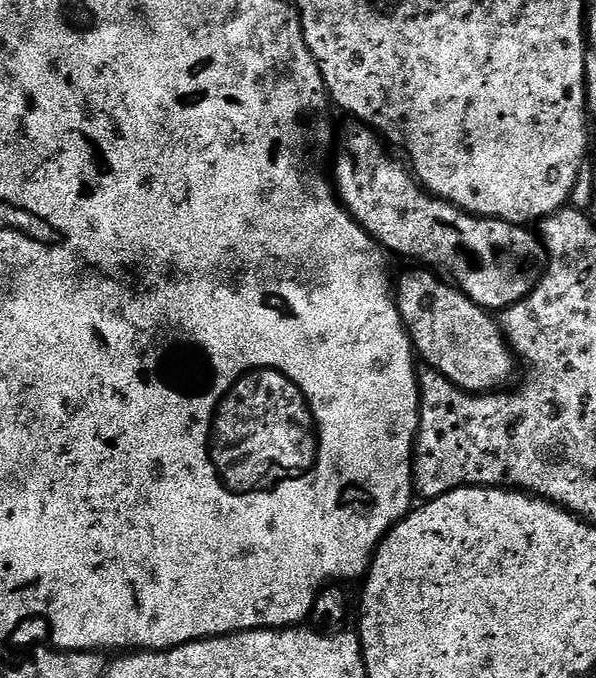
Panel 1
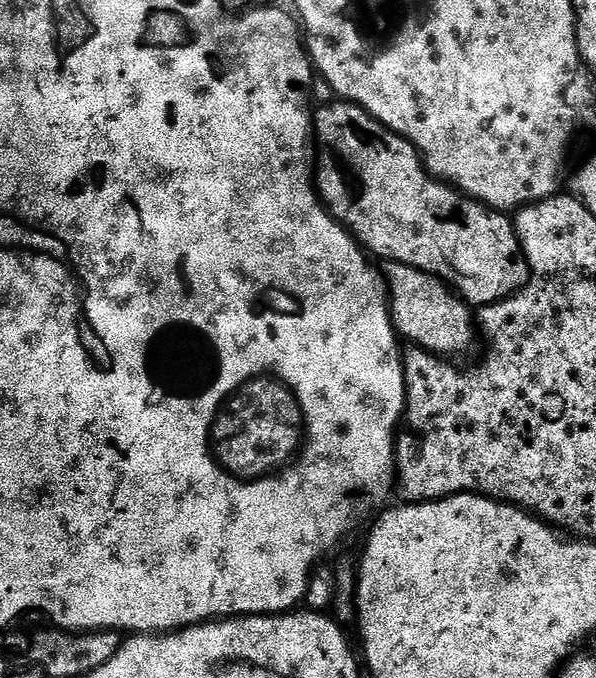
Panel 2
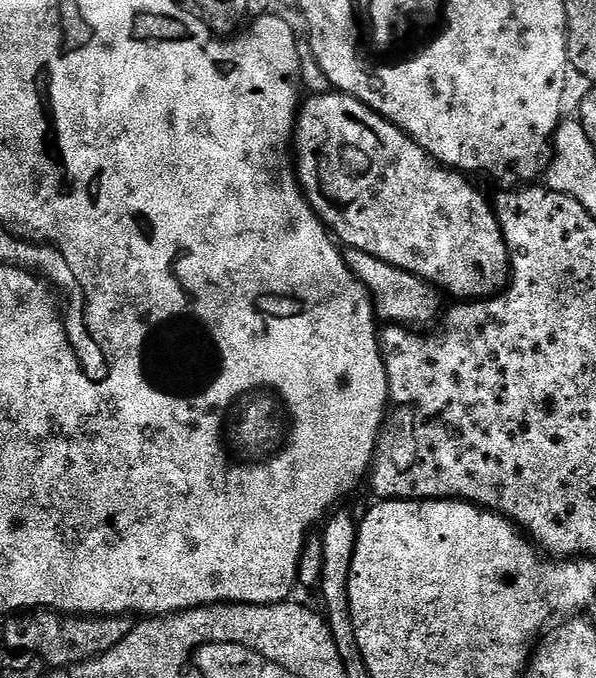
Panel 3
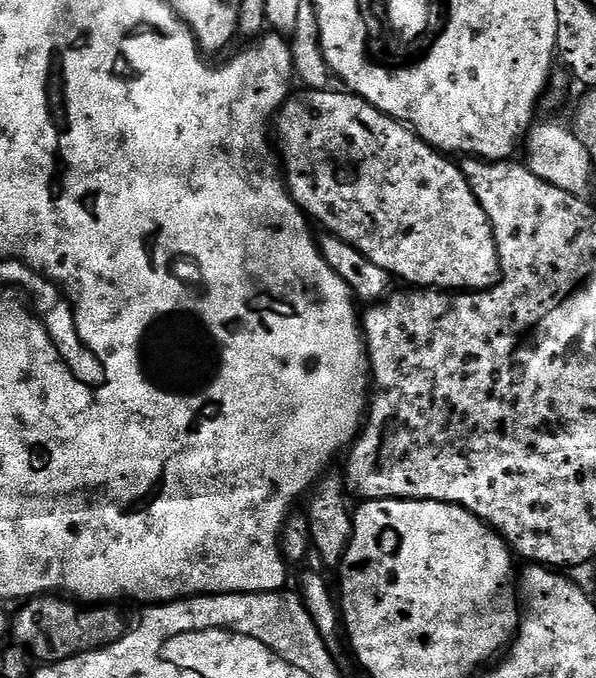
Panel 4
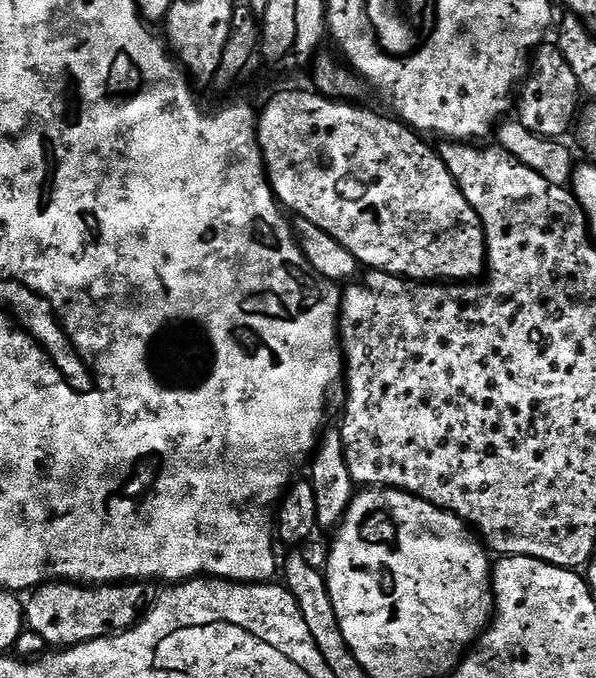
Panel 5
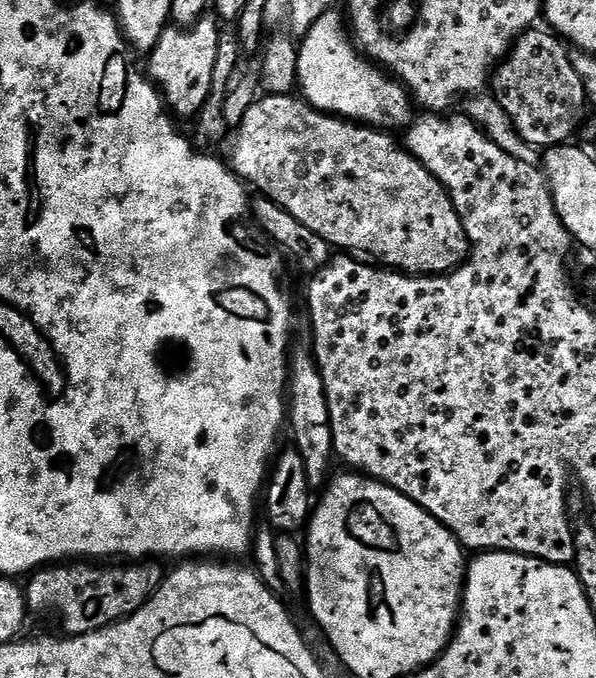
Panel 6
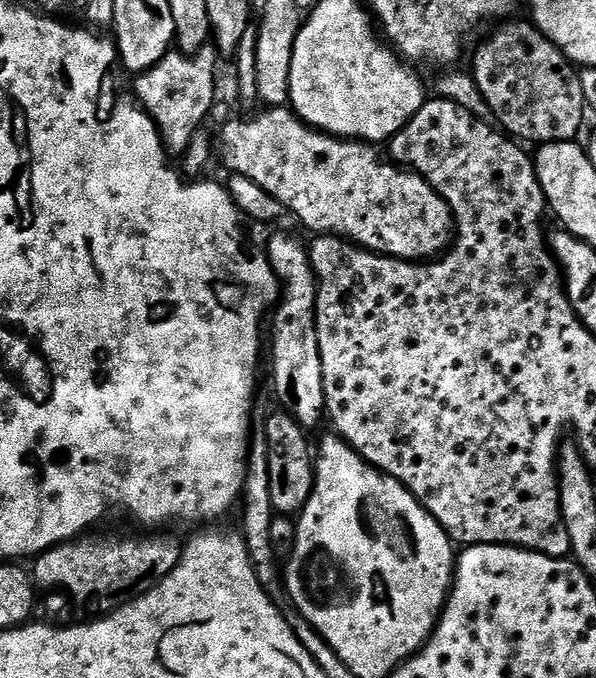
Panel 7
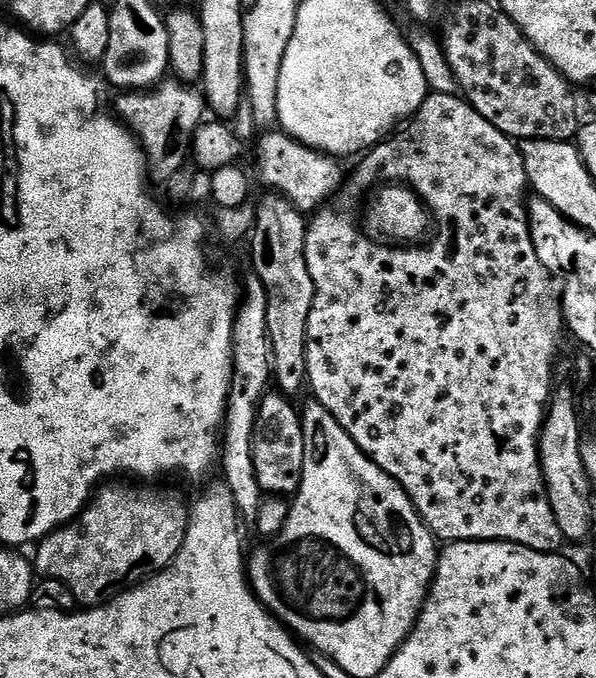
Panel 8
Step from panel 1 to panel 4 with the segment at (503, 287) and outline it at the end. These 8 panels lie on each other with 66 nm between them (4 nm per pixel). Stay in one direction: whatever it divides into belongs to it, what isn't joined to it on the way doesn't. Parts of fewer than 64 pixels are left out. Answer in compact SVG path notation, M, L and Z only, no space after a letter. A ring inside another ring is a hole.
M311 90L301 91L301 96L296 96L297 94L289 95L288 101L285 102L283 108L280 109L275 121L274 121L274 136L278 141L278 156L282 161L282 172L286 177L286 183L288 186L288 193L292 196L292 201L297 204L298 207L302 209L317 225L318 223L324 227L323 231L325 233L331 234L339 238L339 240L345 240L350 246L354 246L358 249L363 256L370 258L370 262L374 262L374 266L382 266L382 270L386 270L393 278L397 281L405 280L405 285L415 286L420 290L447 290L450 292L485 292L488 288L493 288L497 282L500 280L500 259L498 258L498 246L494 242L494 230L490 226L490 218L486 218L486 210L482 210L482 206L478 202L478 198L474 198L474 190L470 190L470 182L466 182L464 177L464 169L455 159L449 158L445 153L436 151L435 148L430 147L430 145L425 142L423 138L416 135L411 128L406 124L401 124L400 121L390 118L384 112L379 112L374 106L370 106L370 102L366 102L360 96L356 96L352 92L347 90L339 90L340 92L335 92L335 90L329 90L327 92L314 92Z

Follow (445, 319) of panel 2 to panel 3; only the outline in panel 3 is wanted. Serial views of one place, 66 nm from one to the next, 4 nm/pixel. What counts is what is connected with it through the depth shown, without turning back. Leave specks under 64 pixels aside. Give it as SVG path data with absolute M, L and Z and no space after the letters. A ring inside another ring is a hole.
M348 248L344 252L344 261L348 263L349 270L364 283L365 290L372 297L372 307L375 308L377 317L381 321L388 320L384 322L392 326L407 326L413 330L424 330L427 329L427 324L432 324L435 320L437 323L441 319L441 293L433 285L429 284L428 281L418 278L398 266L390 266L390 262L382 262L382 258L378 258L374 254L366 254L357 248Z

